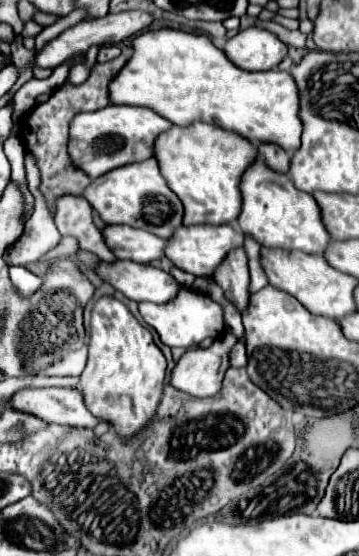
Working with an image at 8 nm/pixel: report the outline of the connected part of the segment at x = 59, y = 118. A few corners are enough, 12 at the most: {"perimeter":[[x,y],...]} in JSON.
{"perimeter":[[94,64],[26,116],[24,144],[54,212],[64,194],[82,196],[90,178],[74,168],[68,124],[106,108],[120,68]]}

